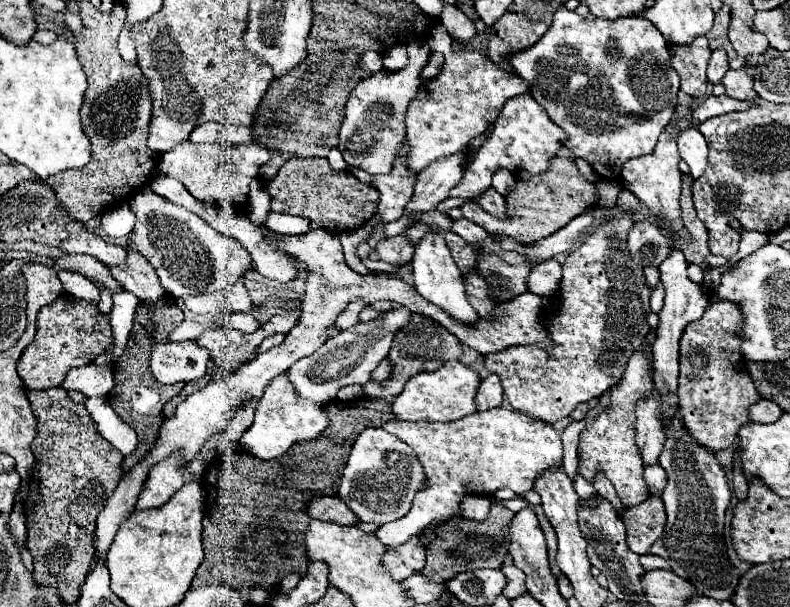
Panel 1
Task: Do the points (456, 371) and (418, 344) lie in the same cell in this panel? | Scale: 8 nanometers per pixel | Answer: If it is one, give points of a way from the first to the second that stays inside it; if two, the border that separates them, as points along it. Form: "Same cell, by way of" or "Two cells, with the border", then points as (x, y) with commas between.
Two cells, with the border (392, 402), (397, 395), (403, 392), (407, 381), (411, 377), (415, 377), (419, 373), (435, 372), (443, 367), (447, 361), (460, 360)

